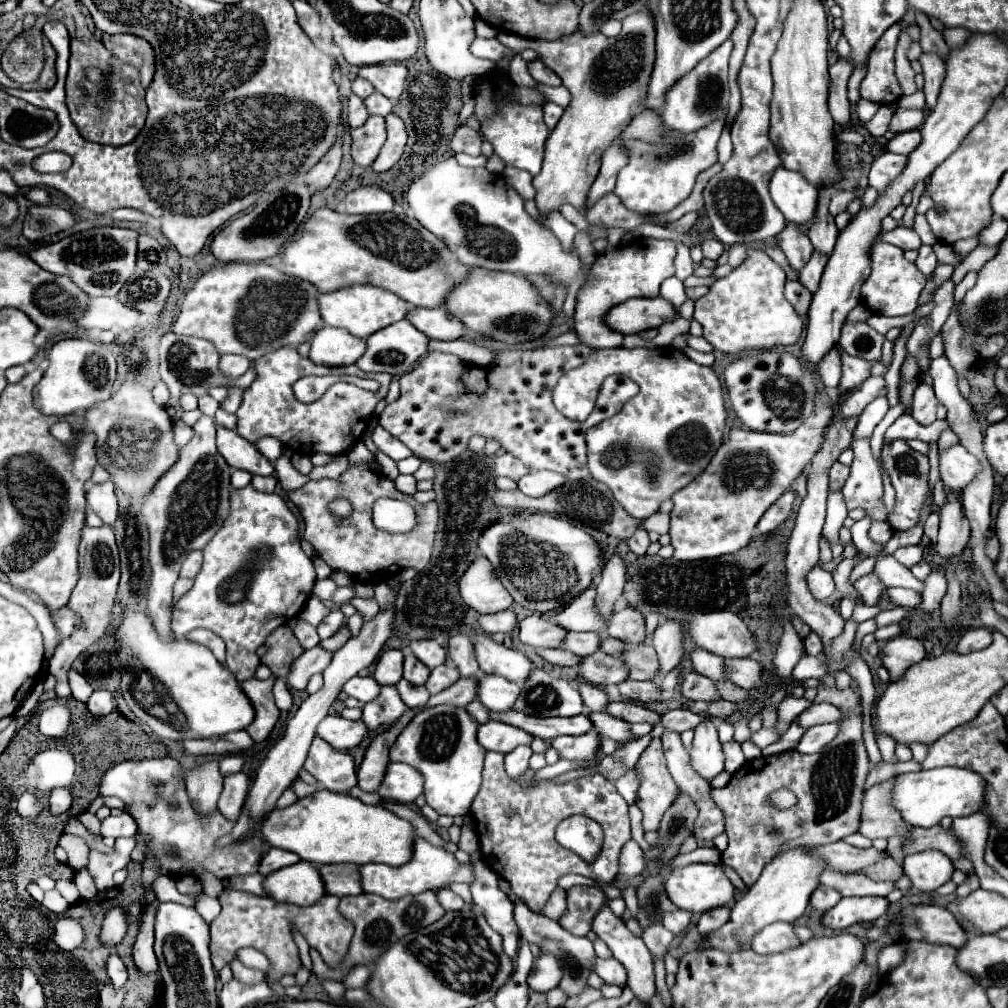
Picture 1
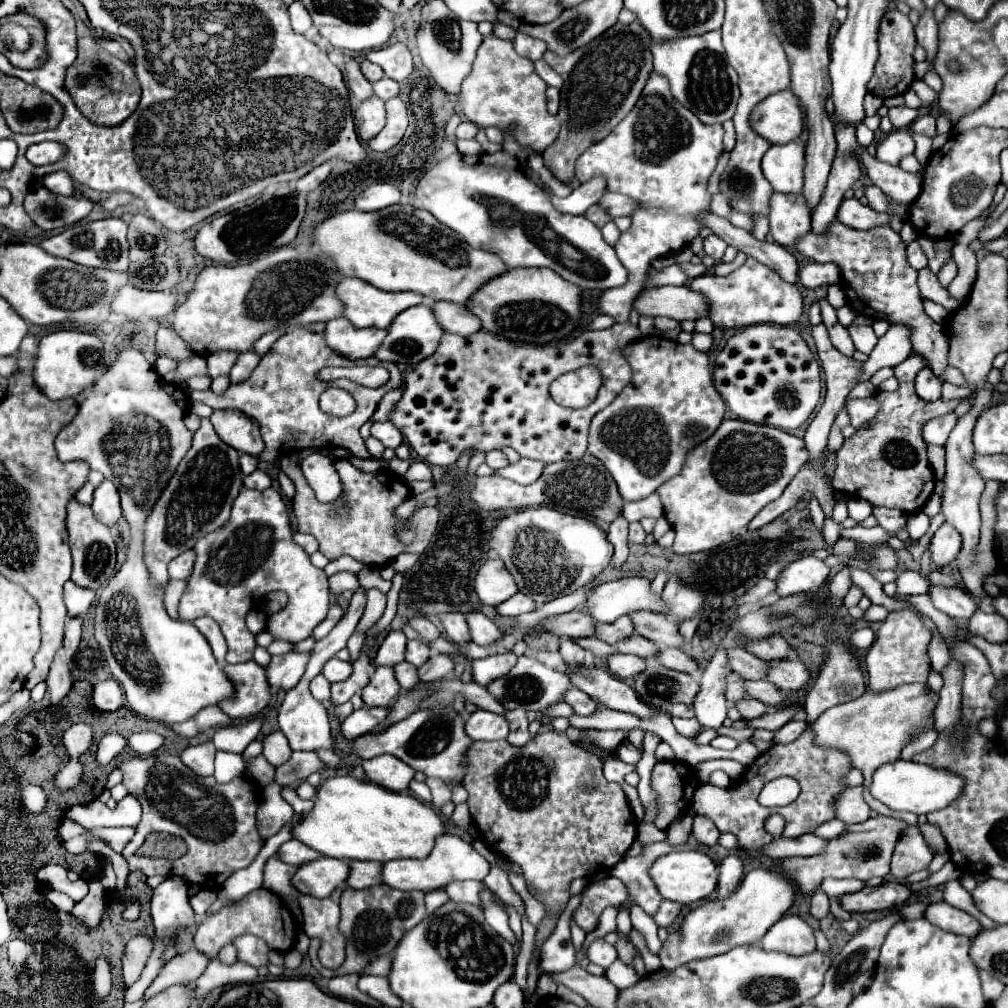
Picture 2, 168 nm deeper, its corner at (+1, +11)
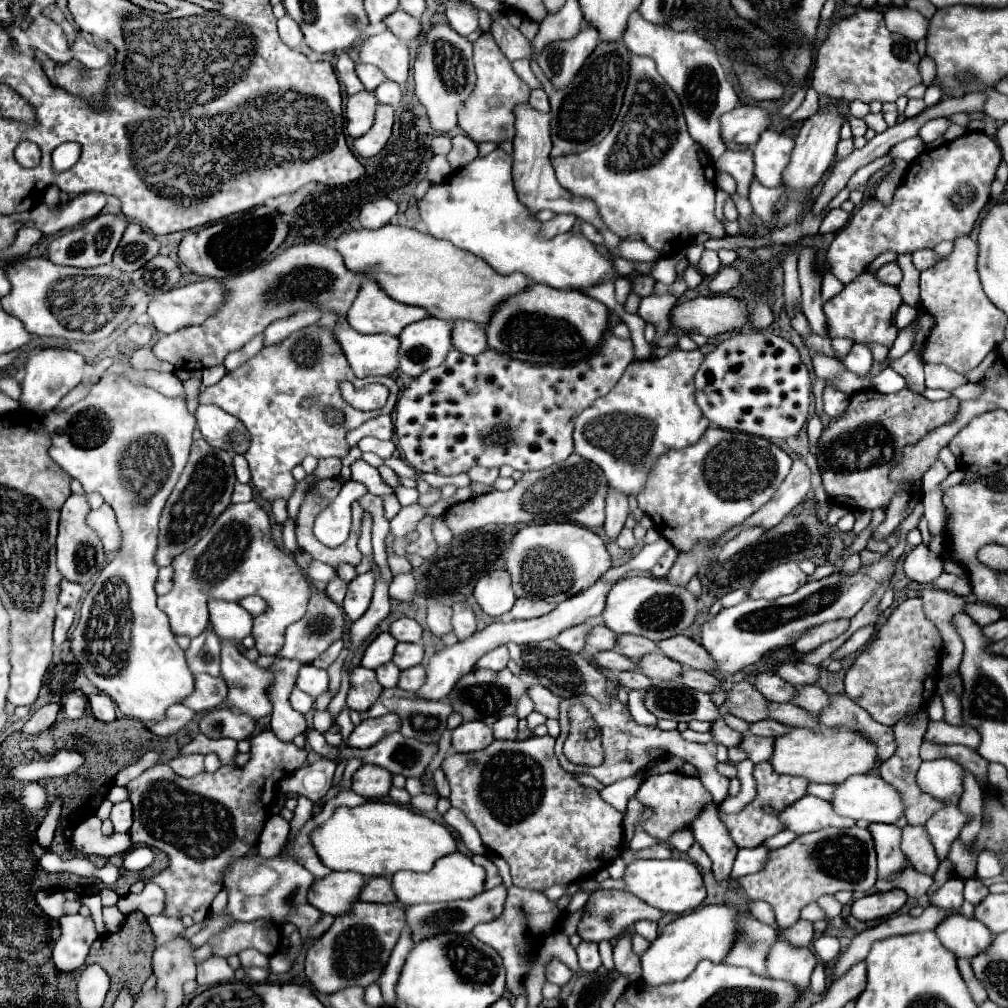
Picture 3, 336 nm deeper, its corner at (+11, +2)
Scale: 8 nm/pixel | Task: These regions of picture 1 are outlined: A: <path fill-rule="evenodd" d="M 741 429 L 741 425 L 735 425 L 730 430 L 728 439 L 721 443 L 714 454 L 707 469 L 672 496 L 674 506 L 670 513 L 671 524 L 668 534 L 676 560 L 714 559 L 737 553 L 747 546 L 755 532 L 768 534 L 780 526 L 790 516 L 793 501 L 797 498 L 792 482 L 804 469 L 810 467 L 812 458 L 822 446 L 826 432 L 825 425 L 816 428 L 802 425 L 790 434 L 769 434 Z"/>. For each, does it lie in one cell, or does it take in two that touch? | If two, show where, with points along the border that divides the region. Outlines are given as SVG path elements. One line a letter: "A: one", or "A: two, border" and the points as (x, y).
A: two, border (792, 488), (787, 489), (760, 516), (755, 525), (755, 531)

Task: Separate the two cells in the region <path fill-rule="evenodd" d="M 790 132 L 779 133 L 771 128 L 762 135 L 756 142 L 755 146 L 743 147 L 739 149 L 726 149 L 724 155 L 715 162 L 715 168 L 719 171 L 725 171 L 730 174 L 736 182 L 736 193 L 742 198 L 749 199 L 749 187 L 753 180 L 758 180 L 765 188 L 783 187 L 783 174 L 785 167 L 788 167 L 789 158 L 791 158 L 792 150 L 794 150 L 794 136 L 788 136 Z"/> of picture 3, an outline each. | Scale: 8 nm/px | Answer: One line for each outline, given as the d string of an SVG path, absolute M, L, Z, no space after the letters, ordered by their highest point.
M771 128L751 147L754 161L754 177L765 188L783 187L783 174L794 150L794 136L790 132L779 133Z
M740 146L739 149L726 149L724 155L715 162L715 168L730 174L736 182L736 193L749 199L749 187L754 177L754 161L751 147Z

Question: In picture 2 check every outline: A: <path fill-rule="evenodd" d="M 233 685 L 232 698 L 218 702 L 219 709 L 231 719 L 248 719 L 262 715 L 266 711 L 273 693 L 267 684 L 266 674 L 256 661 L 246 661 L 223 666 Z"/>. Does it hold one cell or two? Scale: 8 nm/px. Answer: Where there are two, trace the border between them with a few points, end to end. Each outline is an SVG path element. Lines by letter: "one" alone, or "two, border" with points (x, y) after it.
A: one

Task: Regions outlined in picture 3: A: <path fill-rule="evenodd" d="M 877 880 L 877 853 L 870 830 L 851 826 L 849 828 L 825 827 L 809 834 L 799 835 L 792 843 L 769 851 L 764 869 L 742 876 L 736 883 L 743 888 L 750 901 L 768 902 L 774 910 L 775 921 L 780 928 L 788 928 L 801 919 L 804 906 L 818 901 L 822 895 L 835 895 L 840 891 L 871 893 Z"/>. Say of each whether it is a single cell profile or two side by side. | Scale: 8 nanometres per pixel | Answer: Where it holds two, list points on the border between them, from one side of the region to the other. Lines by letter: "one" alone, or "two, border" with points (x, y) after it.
A: one

